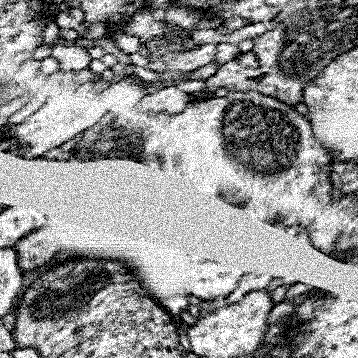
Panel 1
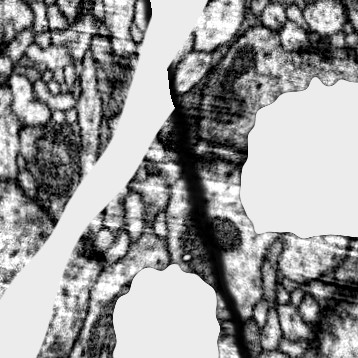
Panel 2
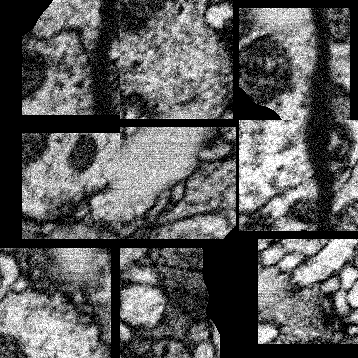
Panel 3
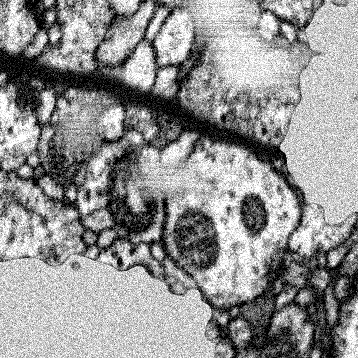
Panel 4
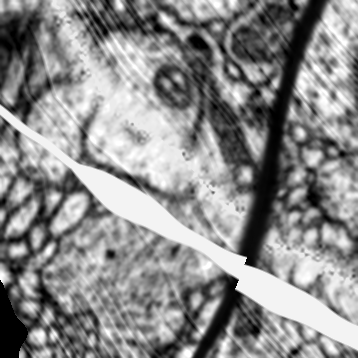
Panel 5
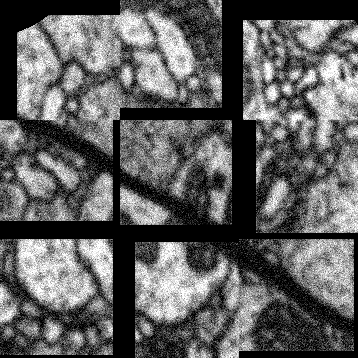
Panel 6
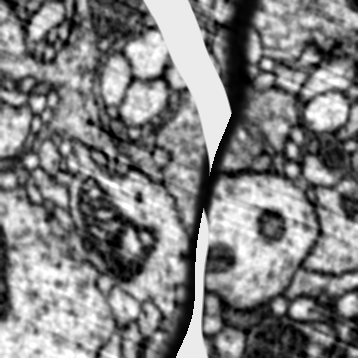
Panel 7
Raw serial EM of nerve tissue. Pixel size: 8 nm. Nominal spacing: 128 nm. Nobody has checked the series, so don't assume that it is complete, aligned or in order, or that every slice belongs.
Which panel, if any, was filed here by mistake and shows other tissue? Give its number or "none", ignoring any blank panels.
none

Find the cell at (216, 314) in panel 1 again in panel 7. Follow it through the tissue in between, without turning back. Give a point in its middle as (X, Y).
(352, 214)

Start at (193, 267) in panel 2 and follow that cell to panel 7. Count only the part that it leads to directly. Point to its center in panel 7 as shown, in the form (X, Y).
(250, 244)

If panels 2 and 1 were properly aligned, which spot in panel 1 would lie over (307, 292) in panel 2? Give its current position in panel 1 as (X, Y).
(285, 300)

